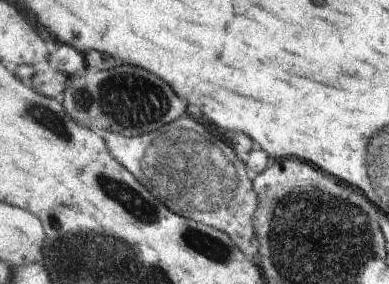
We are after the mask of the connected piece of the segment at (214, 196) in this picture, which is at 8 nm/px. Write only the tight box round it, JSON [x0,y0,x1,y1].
[106,113,261,260]

